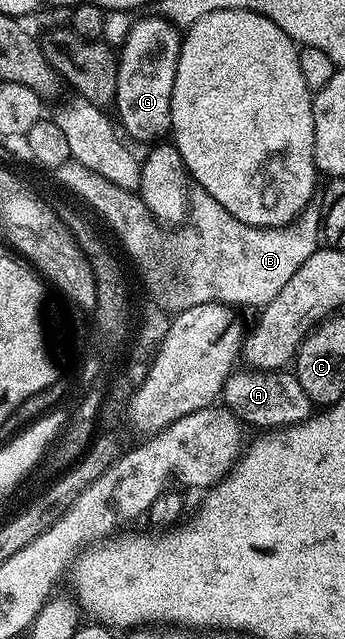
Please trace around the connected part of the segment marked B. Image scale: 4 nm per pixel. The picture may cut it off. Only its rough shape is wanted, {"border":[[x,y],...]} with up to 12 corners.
{"border":[[191,184],[178,244],[142,219],[138,281],[166,312],[263,307],[320,247],[291,223],[234,219]]}

